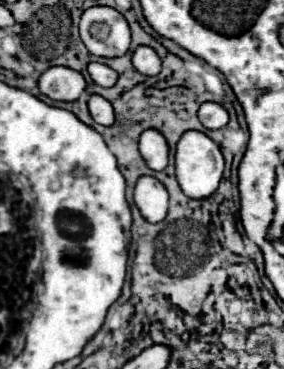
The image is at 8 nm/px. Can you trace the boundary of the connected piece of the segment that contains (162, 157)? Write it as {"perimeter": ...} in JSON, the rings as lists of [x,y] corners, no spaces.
{"perimeter":[[[148,128],[140,134],[140,154],[152,170],[164,170],[168,164],[168,142],[162,132]]]}

